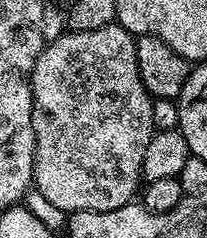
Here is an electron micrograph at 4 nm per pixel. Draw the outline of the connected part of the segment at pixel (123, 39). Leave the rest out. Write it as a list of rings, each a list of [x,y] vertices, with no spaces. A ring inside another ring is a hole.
[[[112,23],[99,27],[98,30],[76,33],[65,31],[61,37],[48,42],[45,48],[35,59],[33,68],[33,126],[35,127],[35,163],[33,164],[33,185],[35,190],[54,207],[61,208],[65,214],[78,213],[79,211],[115,211],[119,207],[130,204],[138,196],[139,186],[143,178],[143,155],[147,151],[147,143],[151,143],[153,134],[153,120],[151,107],[153,98],[143,87],[143,79],[139,75],[139,63],[135,59],[137,42],[134,34],[129,33],[122,25]]]

